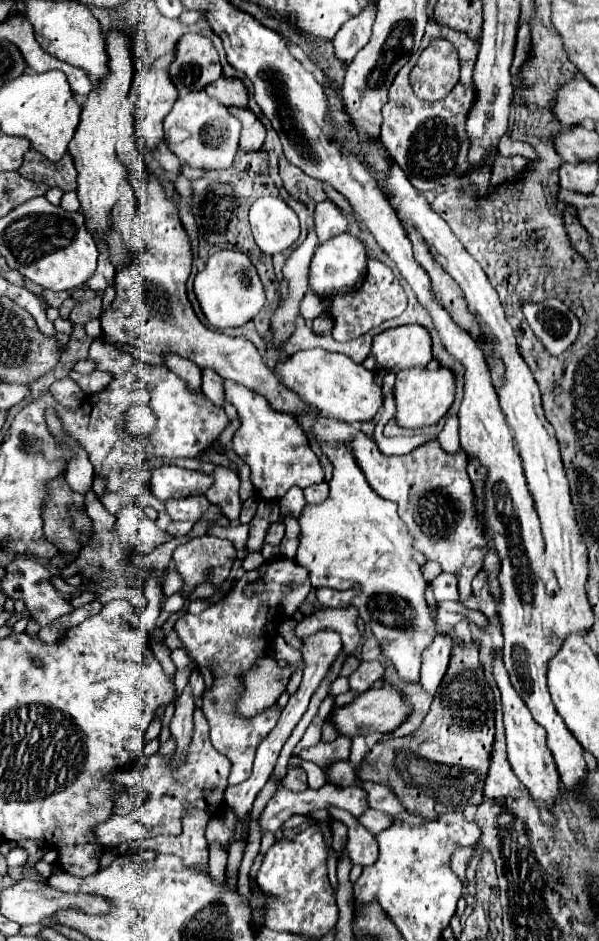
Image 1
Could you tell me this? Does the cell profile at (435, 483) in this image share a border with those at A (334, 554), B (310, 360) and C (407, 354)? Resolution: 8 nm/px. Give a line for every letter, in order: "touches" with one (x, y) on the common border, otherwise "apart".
A: touches (366, 479)
B: touches (335, 418)
C: apart

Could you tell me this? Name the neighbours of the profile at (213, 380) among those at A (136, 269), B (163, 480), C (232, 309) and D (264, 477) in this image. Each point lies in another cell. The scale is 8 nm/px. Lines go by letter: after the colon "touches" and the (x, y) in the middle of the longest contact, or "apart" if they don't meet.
A: touches (214, 370)
B: apart
C: apart
D: touches (224, 389)

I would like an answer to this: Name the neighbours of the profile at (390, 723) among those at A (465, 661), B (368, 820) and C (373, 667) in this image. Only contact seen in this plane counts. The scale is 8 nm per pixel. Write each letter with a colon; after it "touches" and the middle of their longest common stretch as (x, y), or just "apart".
A: touches (377, 742)
B: apart
C: touches (365, 690)

